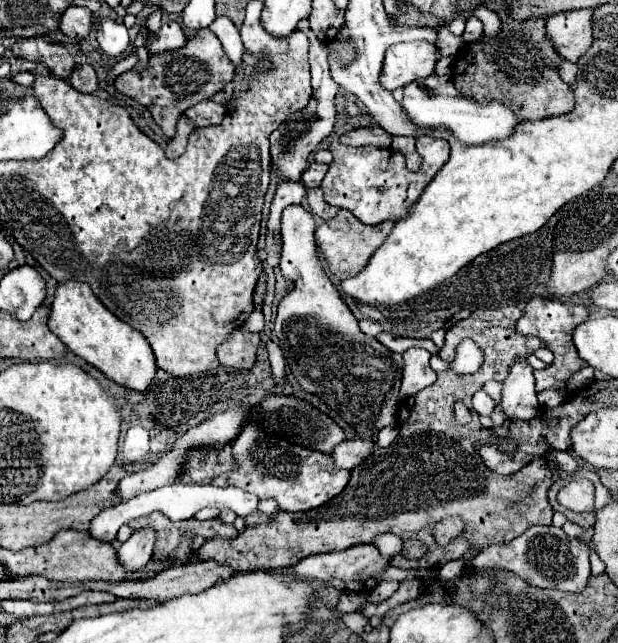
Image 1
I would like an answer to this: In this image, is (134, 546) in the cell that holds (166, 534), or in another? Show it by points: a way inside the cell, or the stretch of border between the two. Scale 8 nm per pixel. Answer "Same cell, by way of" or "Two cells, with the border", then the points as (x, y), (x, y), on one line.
Two cells, with the border (132, 532), (138, 531), (142, 528), (152, 528), (152, 530), (155, 530), (156, 537), (151, 560)

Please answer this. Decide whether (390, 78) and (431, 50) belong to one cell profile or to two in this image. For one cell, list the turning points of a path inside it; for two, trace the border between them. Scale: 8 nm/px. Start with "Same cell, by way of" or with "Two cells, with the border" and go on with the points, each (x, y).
Same cell, by way of (393, 67)

